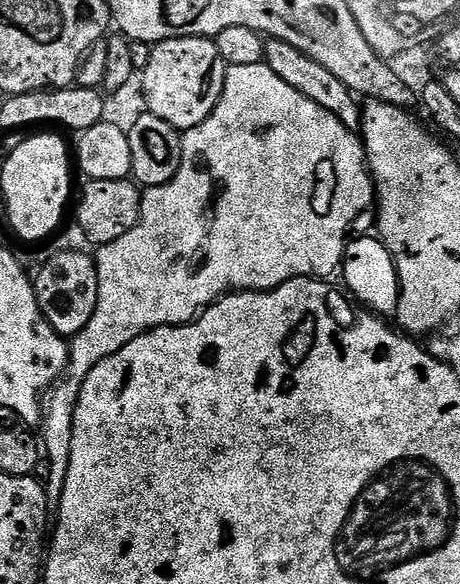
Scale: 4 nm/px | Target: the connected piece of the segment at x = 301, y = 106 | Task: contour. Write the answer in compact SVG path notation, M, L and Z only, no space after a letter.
M264 62L228 67L225 71L225 83L219 104L215 104L211 116L207 116L207 120L203 120L203 124L182 133L181 143L183 144L183 160L179 164L179 172L175 172L175 176L167 184L148 187L142 193L141 219L135 224L135 228L131 228L131 232L119 236L119 240L100 247L96 251L99 300L95 304L95 316L91 316L87 328L72 335L69 342L67 377L56 383L44 395L39 442L43 447L43 457L51 462L51 478L43 483L50 507L57 508L61 505L63 488L67 480L67 468L71 464L71 440L75 424L73 413L79 400L81 384L91 372L91 368L95 368L95 364L99 364L107 356L119 352L119 348L123 348L128 342L135 340L141 334L146 334L149 330L158 330L161 326L183 326L186 322L194 321L202 310L209 309L217 299L224 298L230 292L243 290L268 292L276 286L283 285L284 282L290 282L293 278L332 279L332 274L336 275L340 271L342 262L345 261L345 243L350 237L349 229L352 228L353 221L368 206L370 209L375 202L373 176L369 173L369 162L365 159L364 142L354 131L339 124L339 120L335 120L335 116L331 116L331 112L319 108L319 104L315 104L315 100L307 100L307 96L303 96L303 92L299 92L295 88L291 88L291 84L279 80L279 76L275 76L275 72L271 72L271 68Z

